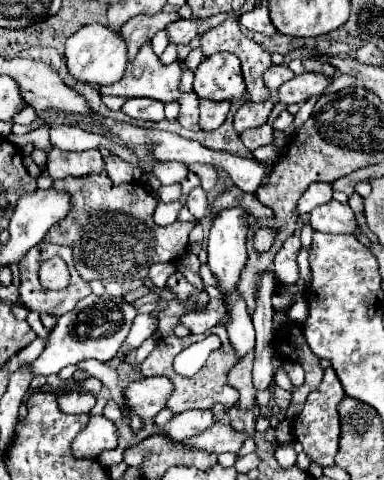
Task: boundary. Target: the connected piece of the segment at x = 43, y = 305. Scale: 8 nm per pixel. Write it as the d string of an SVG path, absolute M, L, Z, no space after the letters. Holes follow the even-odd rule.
M41 242L41 246L33 246L33 248L29 250L29 254L25 254L25 258L19 262L19 276L21 276L21 284L19 284L19 298L21 298L21 302L23 302L29 310L35 310L35 312L39 312L39 314L51 314L51 316L57 316L57 318L59 318L61 314L73 310L73 306L75 306L81 298L85 298L85 296L91 294L89 284L87 284L85 280L81 280L81 276L77 274L75 266L73 266L71 250L69 250L67 246L45 244L45 242ZM57 254L67 262L67 266L69 266L69 270L71 270L71 282L69 282L69 286L63 288L63 290L45 290L45 288L39 284L37 272L39 272L39 266L41 266L45 260L49 260L49 258L53 258L53 256L57 256Z

